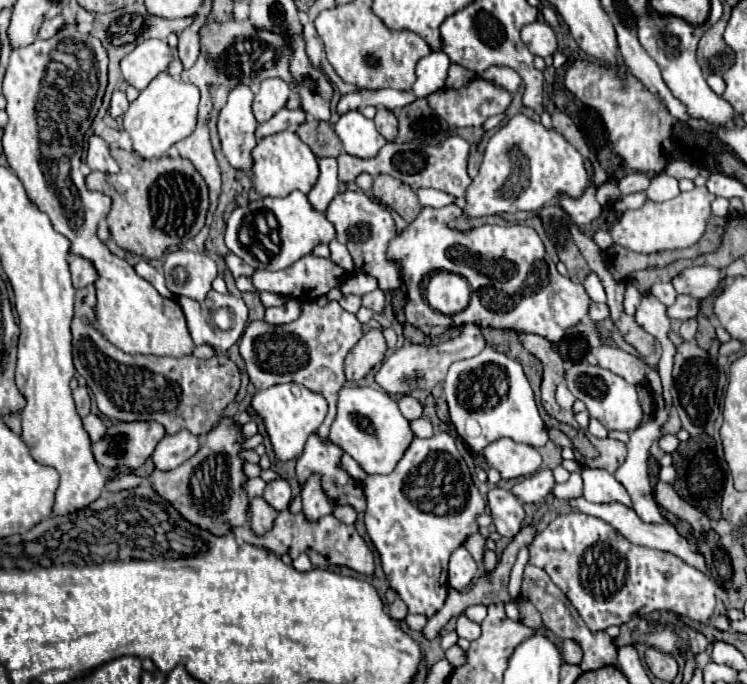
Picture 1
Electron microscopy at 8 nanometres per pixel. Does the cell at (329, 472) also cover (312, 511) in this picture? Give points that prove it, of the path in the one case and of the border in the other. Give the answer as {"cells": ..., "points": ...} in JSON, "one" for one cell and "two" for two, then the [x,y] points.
{"cells":"two","points":[[303,487],[312,476],[319,475],[324,494],[335,505]]}

